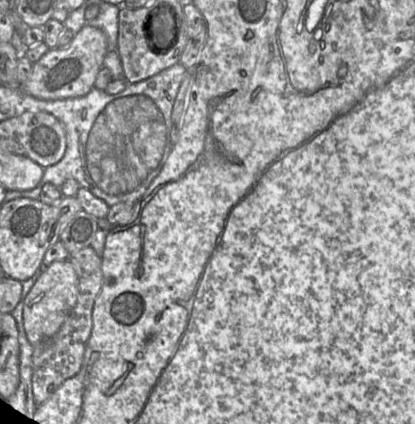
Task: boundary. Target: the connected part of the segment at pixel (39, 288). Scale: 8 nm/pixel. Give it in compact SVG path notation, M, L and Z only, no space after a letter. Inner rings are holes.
M57 261L47 266L23 298L23 326L33 348L52 337L65 322L78 298L78 278L72 264Z

